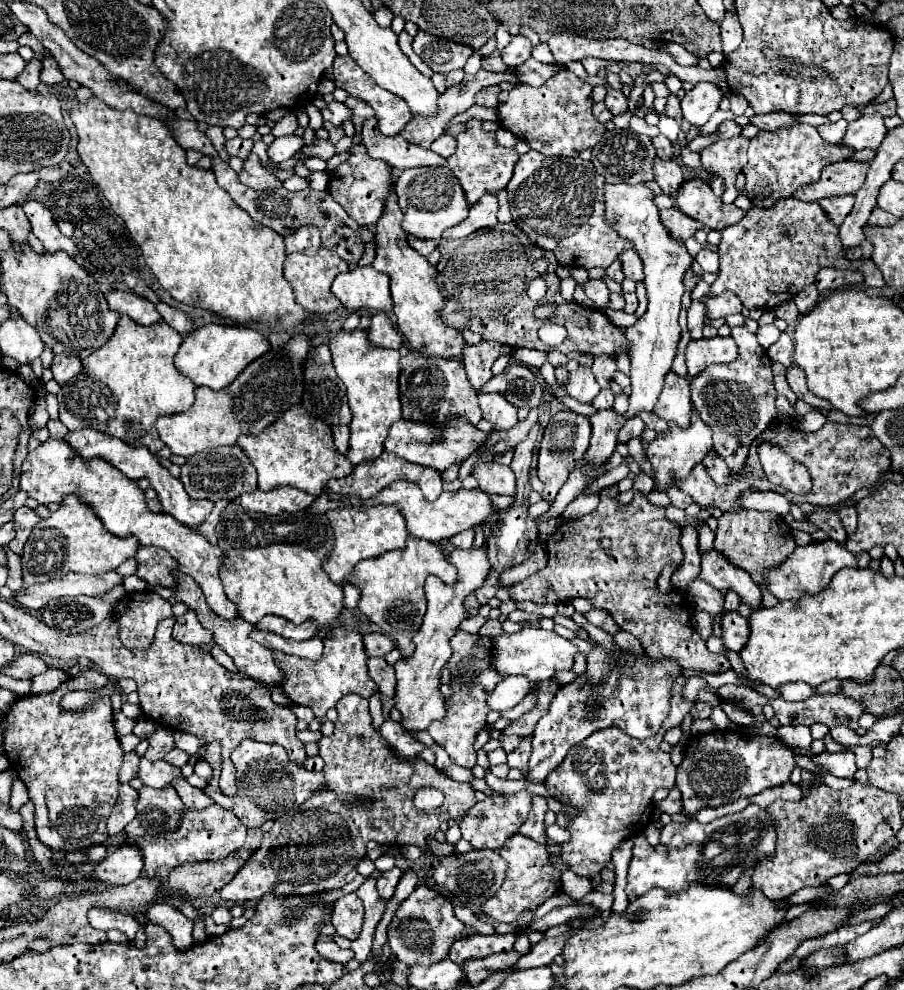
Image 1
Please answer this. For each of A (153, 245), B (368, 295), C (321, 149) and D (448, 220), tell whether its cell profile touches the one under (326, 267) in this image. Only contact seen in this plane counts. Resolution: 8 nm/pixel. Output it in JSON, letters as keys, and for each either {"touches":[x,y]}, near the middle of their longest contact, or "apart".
{"A":{"touches":[292,290]},"B":{"touches":[332,284]},"C":"apart","D":"apart"}

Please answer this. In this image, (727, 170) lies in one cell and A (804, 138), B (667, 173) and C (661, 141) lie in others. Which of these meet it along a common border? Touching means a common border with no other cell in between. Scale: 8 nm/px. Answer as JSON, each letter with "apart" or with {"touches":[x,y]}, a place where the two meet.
{"A":{"touches":[747,156]},"B":"apart","C":"apart"}

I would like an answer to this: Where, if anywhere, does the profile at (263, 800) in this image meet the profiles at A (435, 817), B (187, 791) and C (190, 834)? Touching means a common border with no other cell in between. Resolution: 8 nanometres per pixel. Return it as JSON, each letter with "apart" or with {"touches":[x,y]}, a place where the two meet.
{"A":{"touches":[306,800]},"B":{"touches":[208,796]},"C":{"touches":[232,813]}}

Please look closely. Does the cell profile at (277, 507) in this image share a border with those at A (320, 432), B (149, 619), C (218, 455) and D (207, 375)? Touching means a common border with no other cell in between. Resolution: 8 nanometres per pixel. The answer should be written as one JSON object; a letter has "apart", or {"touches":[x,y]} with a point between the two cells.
{"A":{"touches":[288,485]},"B":"apart","C":{"touches":[247,491]},"D":"apart"}

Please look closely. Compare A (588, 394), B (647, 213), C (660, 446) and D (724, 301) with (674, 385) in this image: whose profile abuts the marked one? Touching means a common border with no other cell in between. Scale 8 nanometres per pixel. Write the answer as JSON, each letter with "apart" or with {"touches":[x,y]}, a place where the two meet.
{"A":"apart","B":{"touches":[660,391]},"C":{"touches":[682,428]},"D":"apart"}

